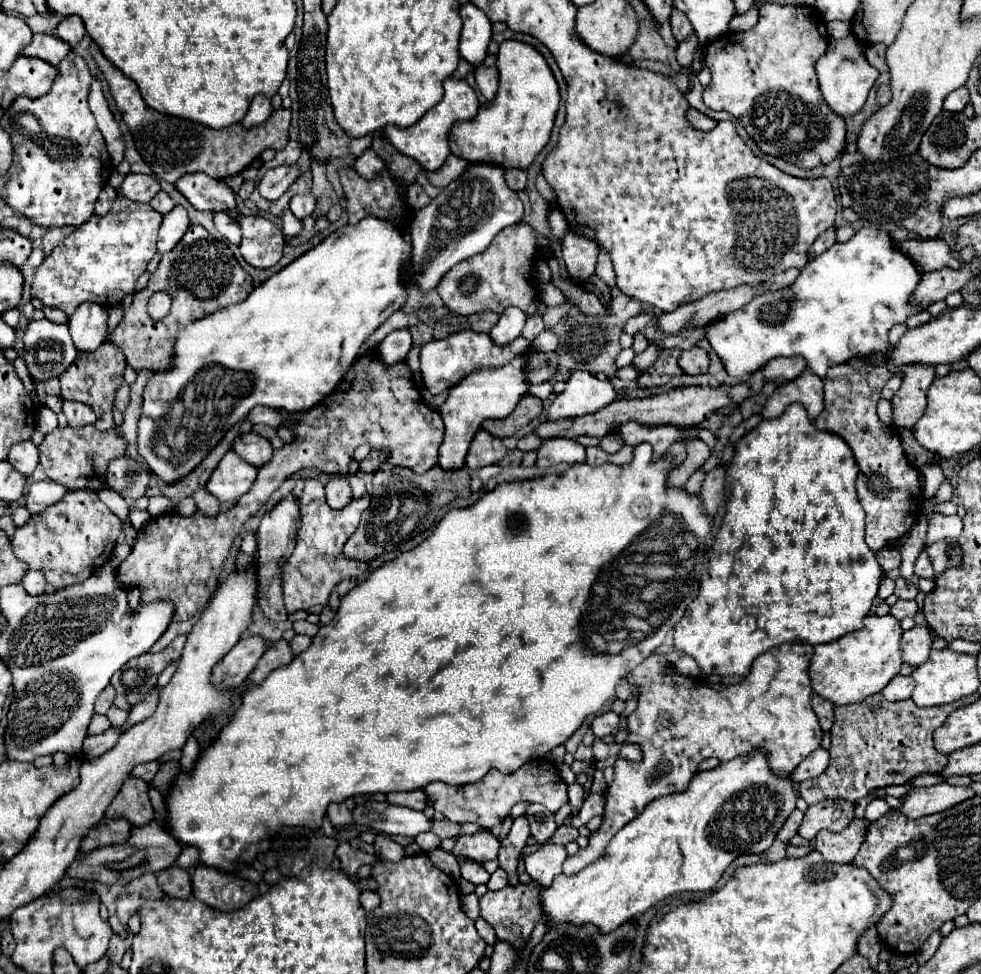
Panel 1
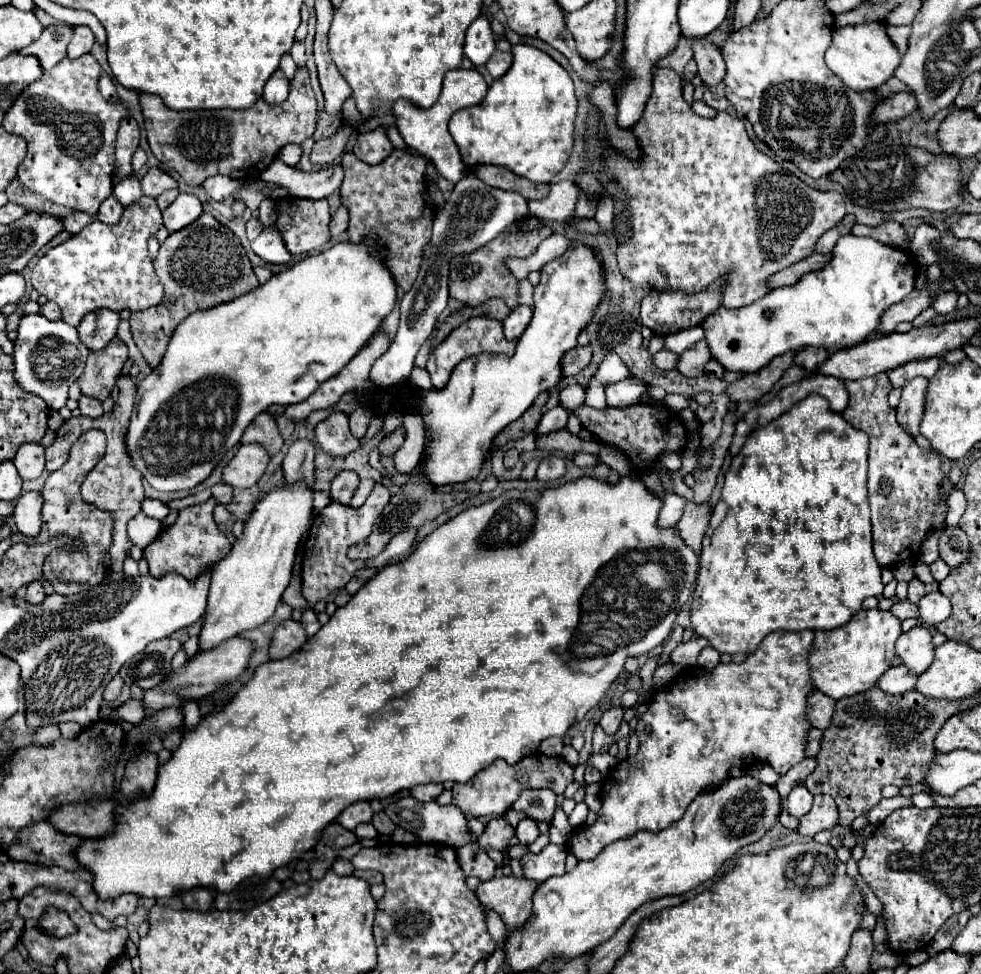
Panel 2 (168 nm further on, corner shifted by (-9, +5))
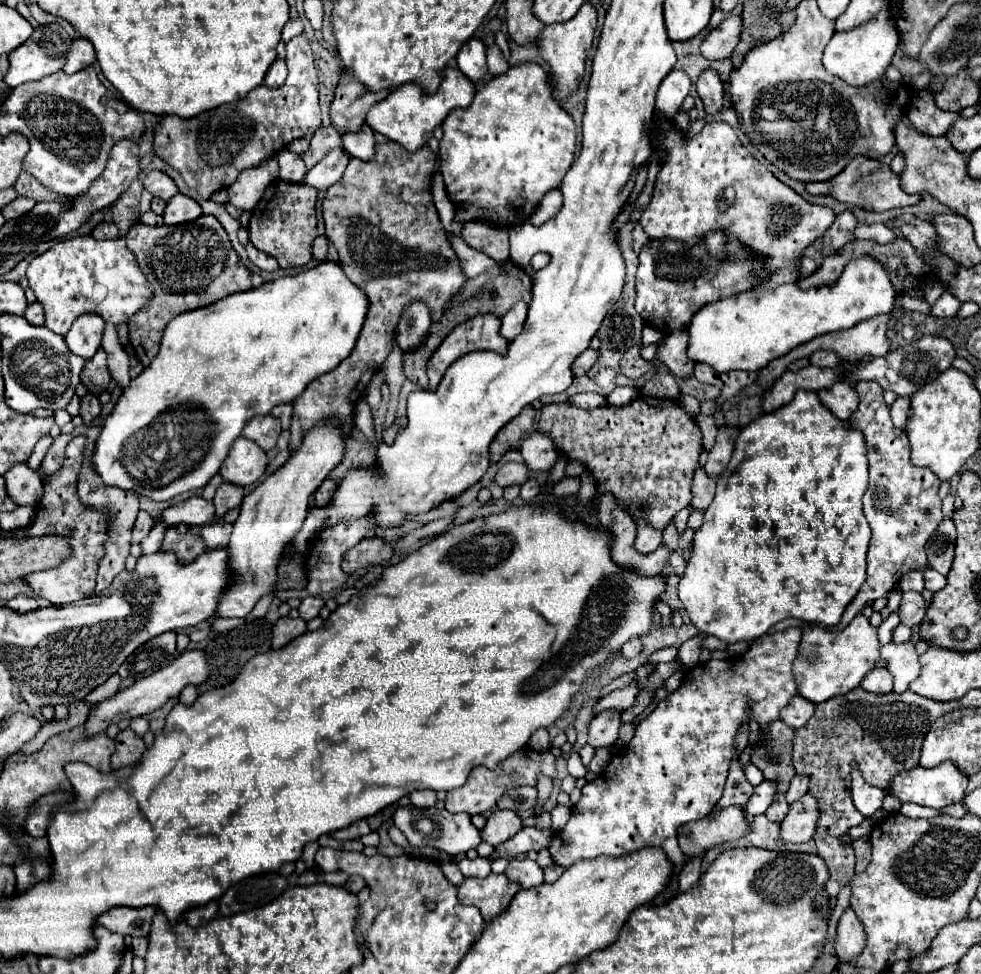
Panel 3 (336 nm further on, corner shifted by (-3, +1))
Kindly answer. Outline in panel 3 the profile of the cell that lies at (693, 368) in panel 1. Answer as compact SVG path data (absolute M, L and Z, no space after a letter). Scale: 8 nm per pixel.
M672 332L666 340L664 346L658 346L658 354L656 358L660 362L666 364L666 368L670 372L674 372L674 376L678 378L688 378L694 372L694 362L688 360L686 354L686 346L688 346L688 332Z

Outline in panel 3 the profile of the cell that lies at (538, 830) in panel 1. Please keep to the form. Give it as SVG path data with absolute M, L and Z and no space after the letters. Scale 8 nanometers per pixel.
M528 786L514 788L514 790L508 790L508 794L504 794L498 800L498 808L500 810L530 810L536 804L536 796L538 796L536 788L528 788Z

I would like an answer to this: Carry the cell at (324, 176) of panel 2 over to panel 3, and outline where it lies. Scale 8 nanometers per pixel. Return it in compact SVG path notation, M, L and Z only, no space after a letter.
M336 148L330 154L326 154L312 170L308 170L308 174L304 176L304 180L300 184L312 186L316 190L328 190L344 174L348 160L350 160L350 156L342 148Z

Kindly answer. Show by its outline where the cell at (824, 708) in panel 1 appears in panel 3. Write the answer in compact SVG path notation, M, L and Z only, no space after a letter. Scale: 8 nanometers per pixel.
M794 696L794 698L790 700L790 704L782 710L780 718L782 718L782 722L786 722L790 728L802 728L802 726L810 720L810 716L812 716L814 710L816 710L816 706L814 706L810 700L806 700L806 698L802 698L802 696Z

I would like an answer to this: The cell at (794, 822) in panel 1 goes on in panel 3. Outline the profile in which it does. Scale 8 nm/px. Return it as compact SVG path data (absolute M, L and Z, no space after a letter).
M794 776L790 782L790 788L786 792L786 800L792 806L796 800L800 800L800 796L804 796L808 792L808 778L806 776Z

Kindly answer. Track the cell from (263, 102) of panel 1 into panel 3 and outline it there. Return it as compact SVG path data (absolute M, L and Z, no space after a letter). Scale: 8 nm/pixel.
M278 58L278 60L270 66L270 70L268 70L266 78L264 78L264 84L266 84L268 88L276 88L276 86L282 86L284 80L286 80L286 64L284 64L284 60Z

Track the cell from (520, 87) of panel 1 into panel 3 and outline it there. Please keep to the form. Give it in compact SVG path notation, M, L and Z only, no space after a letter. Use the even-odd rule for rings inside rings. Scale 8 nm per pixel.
M524 62L510 66L506 74L492 78L486 86L476 91L468 108L452 110L442 122L444 138L440 142L442 176L450 200L456 204L456 220L482 220L498 226L512 226L528 220L528 214L540 204L544 194L558 188L576 150L576 126L572 116L552 100L552 88L548 88L548 74L536 62ZM510 208L522 210L526 216L510 214Z

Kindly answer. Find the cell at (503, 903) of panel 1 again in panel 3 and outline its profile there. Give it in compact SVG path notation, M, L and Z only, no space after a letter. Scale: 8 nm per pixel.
M490 874L482 880L466 878L458 886L458 900L462 904L476 906L480 910L480 914L484 916L484 920L490 922L508 908L508 904L512 902L512 898L516 896L518 890L520 890L520 884L508 882L508 878L504 874L500 874L500 876Z

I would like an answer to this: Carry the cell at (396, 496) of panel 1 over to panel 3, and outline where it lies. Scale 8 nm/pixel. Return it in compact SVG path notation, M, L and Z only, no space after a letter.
M380 536L364 538L360 544L356 544L354 548L350 548L344 554L342 570L352 574L354 570L368 566L368 564L384 564L390 560L384 556L392 556L392 548L388 542L384 542L384 538L380 538Z

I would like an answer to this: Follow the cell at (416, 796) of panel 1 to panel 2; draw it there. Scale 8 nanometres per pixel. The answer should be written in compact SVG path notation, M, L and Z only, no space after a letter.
M424 784L424 786L414 786L410 794L420 802L430 802L436 800L442 794L442 790L444 790L442 784Z

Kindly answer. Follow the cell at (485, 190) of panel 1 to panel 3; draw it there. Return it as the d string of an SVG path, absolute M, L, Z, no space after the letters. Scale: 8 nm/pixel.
M414 300L404 308L398 328L396 328L396 344L402 352L410 352L412 348L418 348L430 328L430 308L424 304L424 300Z

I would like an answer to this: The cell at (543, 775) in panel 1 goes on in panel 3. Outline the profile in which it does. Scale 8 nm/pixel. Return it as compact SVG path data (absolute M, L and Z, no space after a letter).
M522 748L508 760L504 760L496 770L488 770L484 766L472 768L466 784L462 788L450 790L446 796L446 810L448 812L466 812L470 816L474 814L486 814L496 808L496 802L500 796L504 796L508 790L518 786L536 786L538 776L544 774L550 780L556 778L556 756L552 752L534 752L532 748Z

